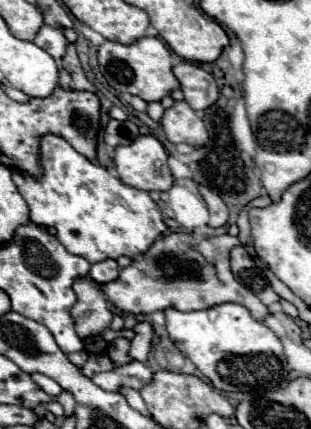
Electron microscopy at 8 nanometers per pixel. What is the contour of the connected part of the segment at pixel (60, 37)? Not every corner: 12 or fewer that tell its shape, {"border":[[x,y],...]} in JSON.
{"border":[[42,25],[34,43],[58,63],[66,55],[60,27]]}

